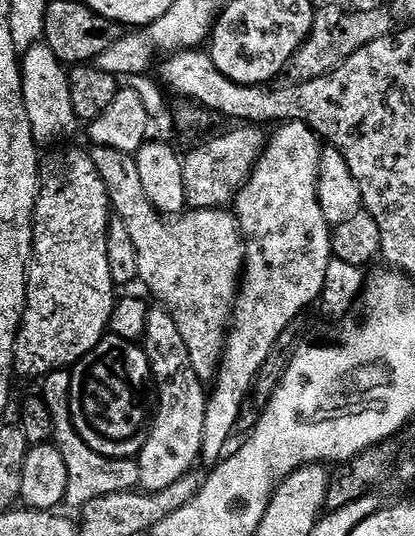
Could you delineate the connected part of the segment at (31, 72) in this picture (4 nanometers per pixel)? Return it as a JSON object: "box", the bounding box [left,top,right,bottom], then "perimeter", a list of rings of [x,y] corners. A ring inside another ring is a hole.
{"box":[20,43,78,147],"perimeter":[[[37,43],[31,45],[26,50],[23,50],[22,60],[20,61],[20,78],[22,79],[22,99],[24,100],[24,106],[26,107],[26,115],[30,119],[30,131],[32,132],[32,138],[36,140],[37,146],[44,147],[44,145],[52,145],[48,147],[56,147],[61,143],[67,142],[64,141],[72,132],[78,128],[78,122],[76,116],[74,115],[74,107],[70,103],[70,83],[68,82],[69,70],[61,63],[60,60],[54,55],[54,51],[46,43]]]}

